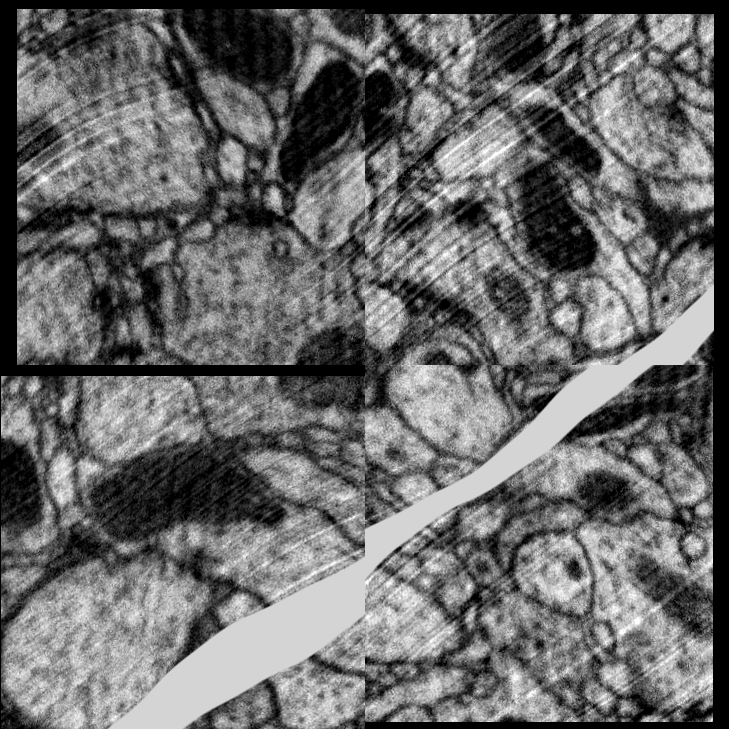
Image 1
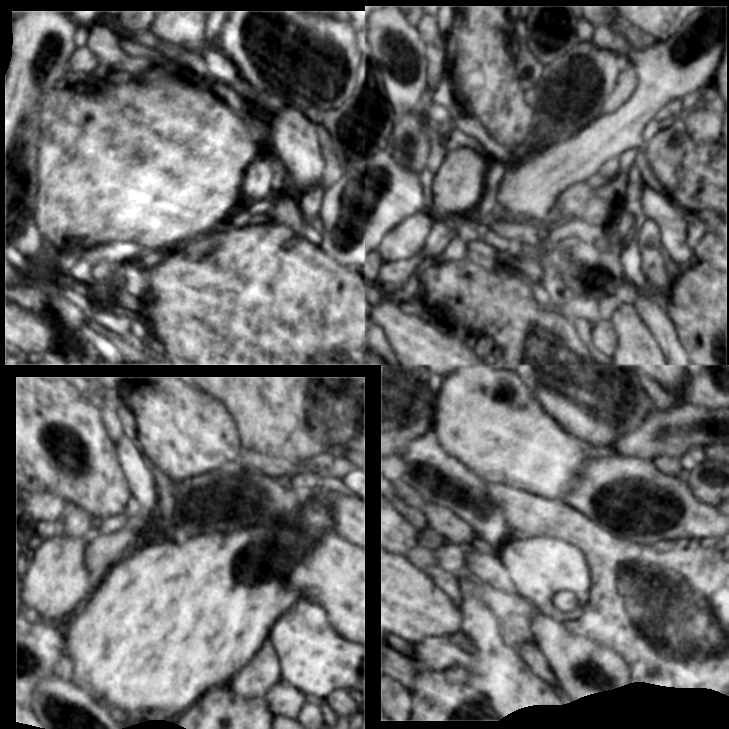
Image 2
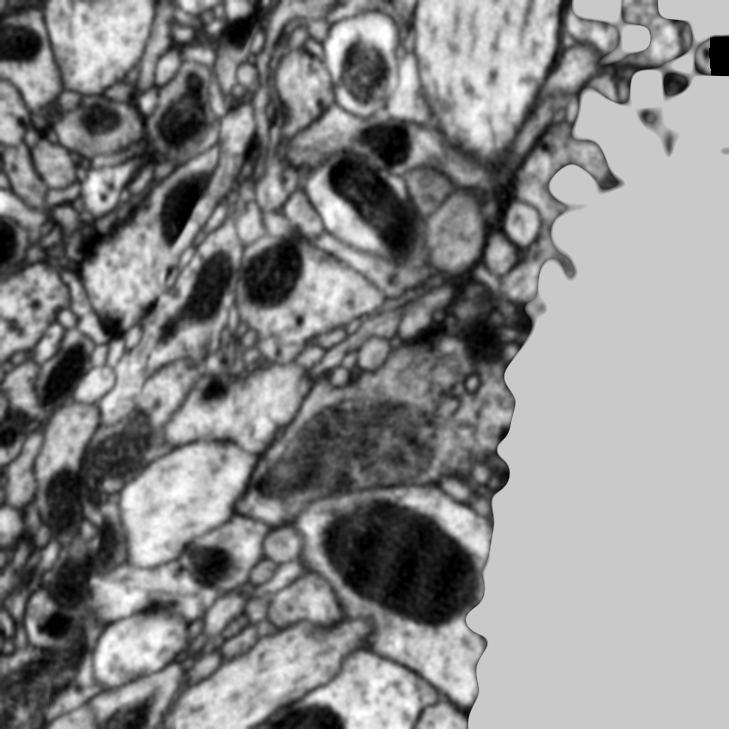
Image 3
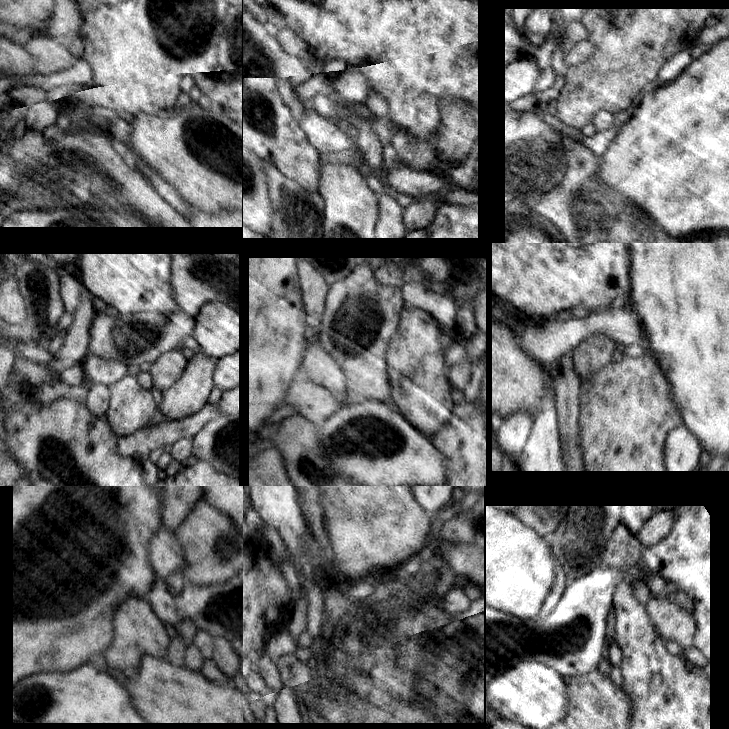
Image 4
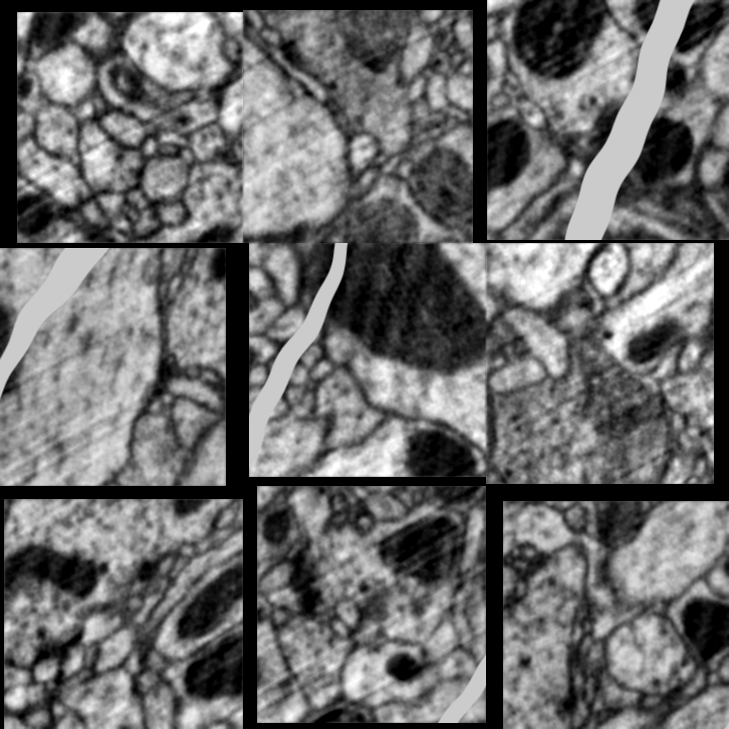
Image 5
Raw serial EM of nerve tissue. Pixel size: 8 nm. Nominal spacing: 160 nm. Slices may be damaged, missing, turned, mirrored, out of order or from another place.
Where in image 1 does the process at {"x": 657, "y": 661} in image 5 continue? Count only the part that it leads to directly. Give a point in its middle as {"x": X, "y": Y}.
{"x": 552, "y": 571}

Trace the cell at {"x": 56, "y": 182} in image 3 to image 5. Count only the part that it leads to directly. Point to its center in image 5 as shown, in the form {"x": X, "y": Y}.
{"x": 126, "y": 130}

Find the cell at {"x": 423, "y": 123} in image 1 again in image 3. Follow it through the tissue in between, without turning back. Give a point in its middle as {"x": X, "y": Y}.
{"x": 299, "y": 210}

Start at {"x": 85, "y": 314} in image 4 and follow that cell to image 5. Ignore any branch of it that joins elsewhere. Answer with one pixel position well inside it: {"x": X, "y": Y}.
{"x": 277, "y": 705}

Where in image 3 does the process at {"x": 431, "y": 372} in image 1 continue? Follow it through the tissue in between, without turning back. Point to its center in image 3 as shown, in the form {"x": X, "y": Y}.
{"x": 195, "y": 490}

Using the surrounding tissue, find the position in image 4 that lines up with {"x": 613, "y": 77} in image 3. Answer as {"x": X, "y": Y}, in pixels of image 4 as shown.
{"x": 575, "y": 318}

